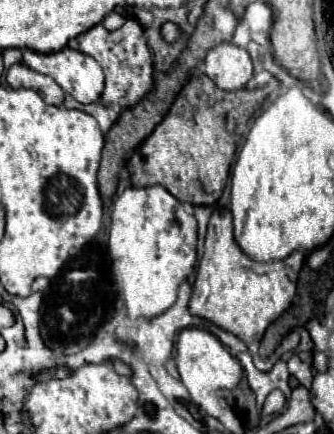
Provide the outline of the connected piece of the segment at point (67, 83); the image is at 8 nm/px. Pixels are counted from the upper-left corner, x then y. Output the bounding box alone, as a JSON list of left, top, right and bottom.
[24,48,104,104]

